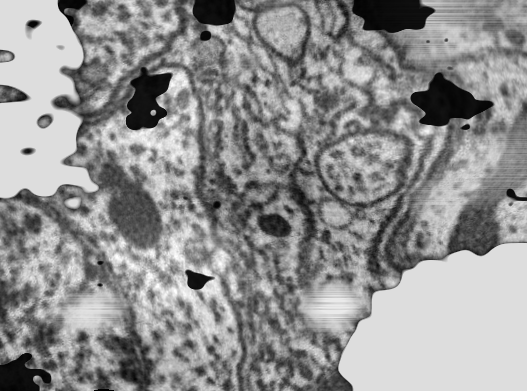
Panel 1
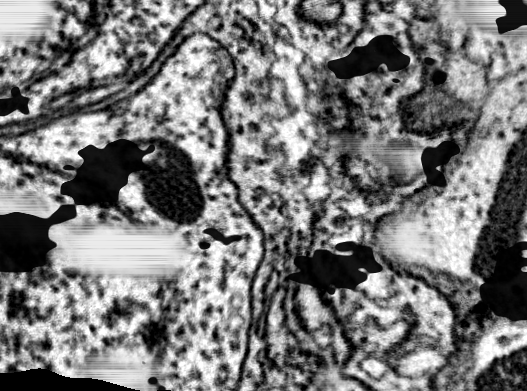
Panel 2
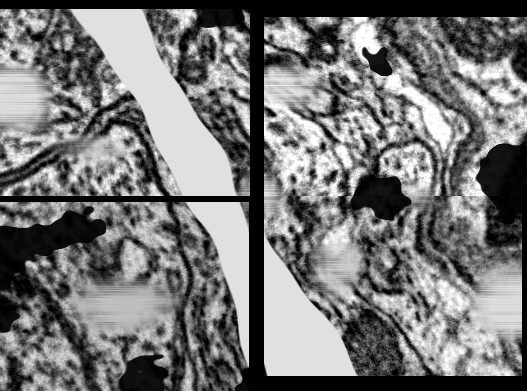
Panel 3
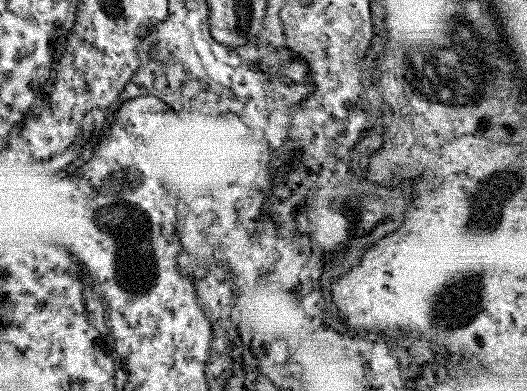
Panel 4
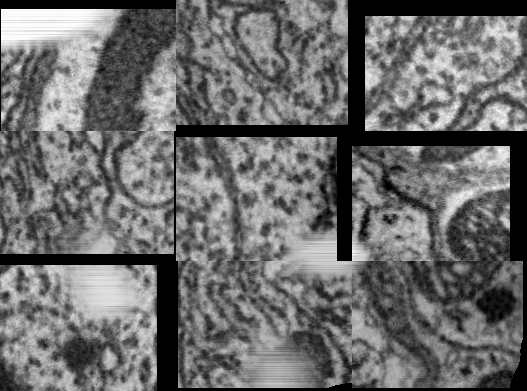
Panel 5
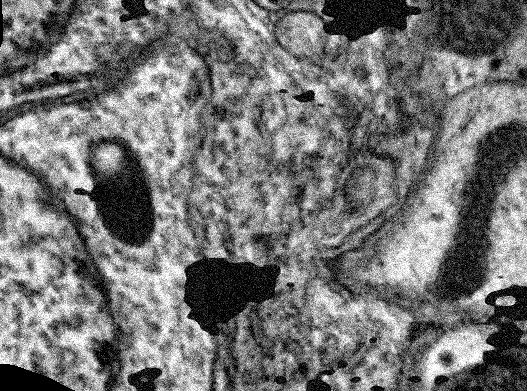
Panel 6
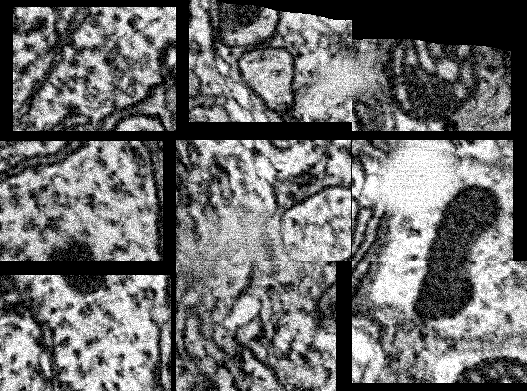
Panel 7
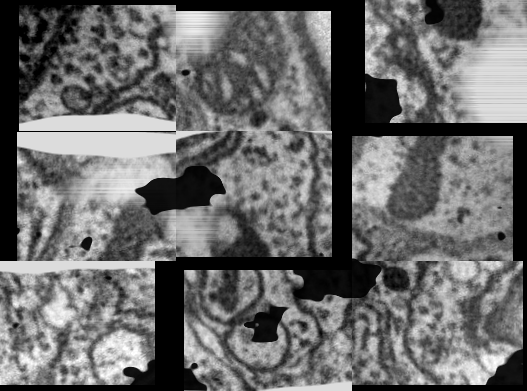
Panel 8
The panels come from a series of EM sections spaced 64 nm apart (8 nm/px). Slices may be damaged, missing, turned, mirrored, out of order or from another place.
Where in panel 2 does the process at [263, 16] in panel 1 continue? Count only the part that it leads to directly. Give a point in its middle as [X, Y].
[320, 8]

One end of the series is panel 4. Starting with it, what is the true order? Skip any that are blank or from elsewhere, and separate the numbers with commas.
4, 2, 6, 8, 1, 7, 5, 3

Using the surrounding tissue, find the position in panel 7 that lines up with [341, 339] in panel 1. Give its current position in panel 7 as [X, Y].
[252, 390]

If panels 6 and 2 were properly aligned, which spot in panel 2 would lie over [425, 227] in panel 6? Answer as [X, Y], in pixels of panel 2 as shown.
[466, 205]

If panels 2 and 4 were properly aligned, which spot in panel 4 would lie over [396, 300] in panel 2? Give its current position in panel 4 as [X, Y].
[355, 360]

